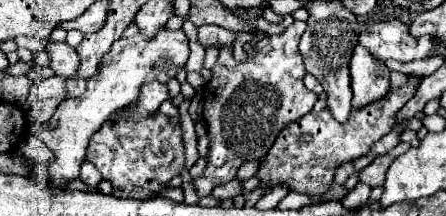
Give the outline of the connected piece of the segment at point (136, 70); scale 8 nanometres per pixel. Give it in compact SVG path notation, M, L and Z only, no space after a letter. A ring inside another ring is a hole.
M166 28L156 34L156 38L144 38L136 34L132 38L120 38L112 44L112 50L102 58L98 72L86 80L86 92L78 98L69 98L61 102L50 122L38 132L40 140L54 152L56 162L48 166L54 186L64 186L68 180L78 178L80 166L86 158L86 146L90 136L98 126L116 110L132 104L140 96L140 88L148 82L168 82L176 76L178 68L186 64L190 54L188 38L182 30L170 32Z

